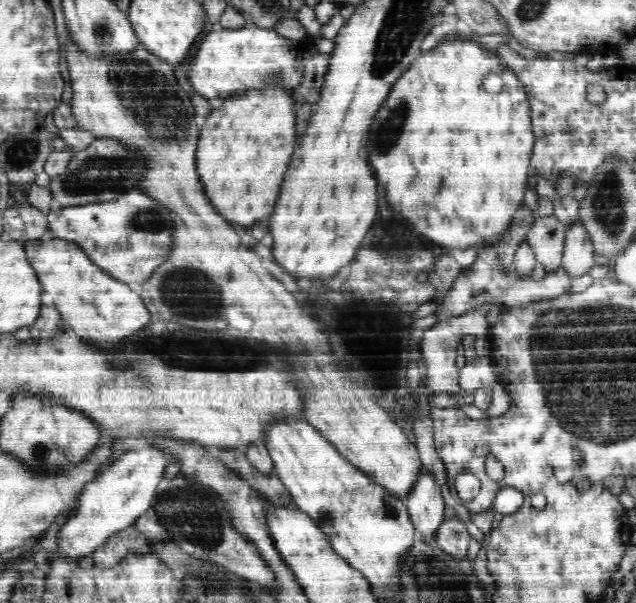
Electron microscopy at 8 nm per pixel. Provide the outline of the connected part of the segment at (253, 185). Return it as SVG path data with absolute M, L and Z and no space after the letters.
M278 85L278 89L266 89L266 91L246 91L246 97L234 97L234 101L224 101L222 103L222 109L216 109L210 113L204 129L202 129L202 135L200 135L200 143L198 143L198 151L196 153L196 163L200 182L202 182L204 192L206 196L212 201L212 205L224 215L224 219L228 217L229 223L235 225L235 227L245 227L248 231L250 227L254 225L258 219L264 219L266 215L270 215L274 211L274 205L278 201L278 189L282 185L282 179L284 179L284 173L292 161L292 153L294 153L294 145L296 145L296 107L290 99L287 91L282 91L283 85Z

